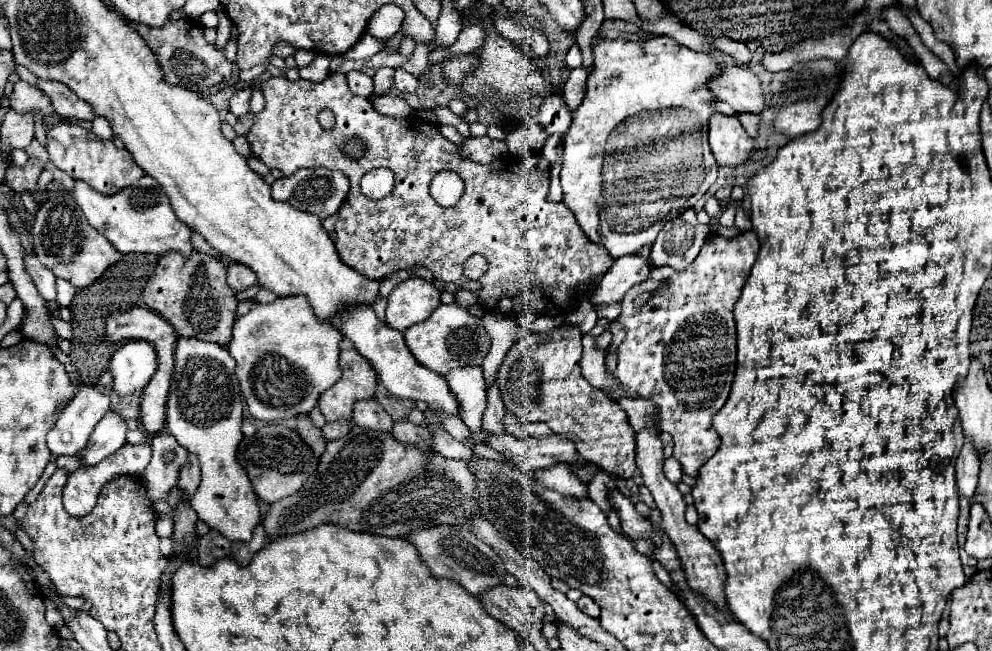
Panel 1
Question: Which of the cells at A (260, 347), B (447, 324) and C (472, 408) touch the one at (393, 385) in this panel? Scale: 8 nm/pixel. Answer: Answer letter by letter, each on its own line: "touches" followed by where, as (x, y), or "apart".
A: touches (340, 330)
B: touches (418, 360)
C: touches (453, 394)

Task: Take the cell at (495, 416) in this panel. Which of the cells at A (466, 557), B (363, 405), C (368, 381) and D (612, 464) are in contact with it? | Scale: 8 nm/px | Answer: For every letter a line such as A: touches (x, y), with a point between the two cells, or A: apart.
A: apart
B: apart
C: apart
D: touches (501, 397)

